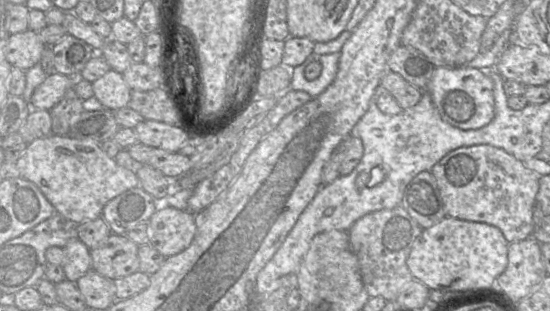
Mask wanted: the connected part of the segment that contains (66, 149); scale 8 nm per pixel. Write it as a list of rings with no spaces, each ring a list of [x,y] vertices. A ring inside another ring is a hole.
[[[50,134],[35,139],[16,161],[20,177],[33,182],[52,204],[55,213],[76,224],[102,216],[105,204],[125,191],[140,186],[135,169],[119,166],[93,141]]]

